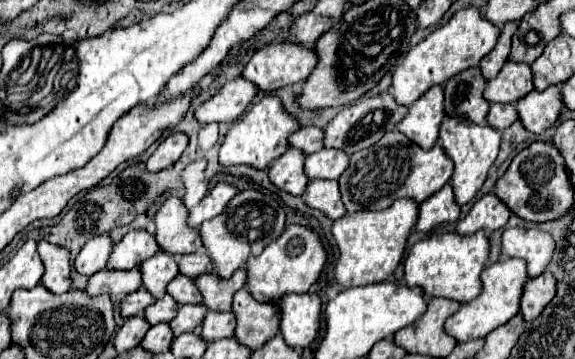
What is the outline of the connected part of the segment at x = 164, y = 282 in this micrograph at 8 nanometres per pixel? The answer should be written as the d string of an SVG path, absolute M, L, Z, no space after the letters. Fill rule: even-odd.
M158 252L156 256L152 256L144 264L140 264L138 270L142 274L142 288L152 292L152 296L158 300L166 294L168 282L178 274L176 256Z

